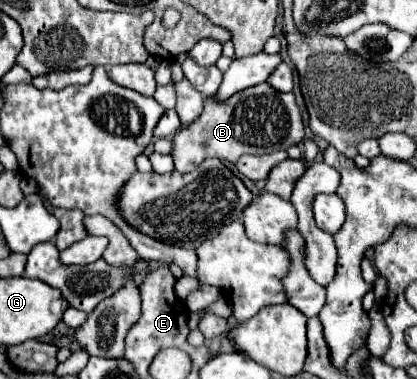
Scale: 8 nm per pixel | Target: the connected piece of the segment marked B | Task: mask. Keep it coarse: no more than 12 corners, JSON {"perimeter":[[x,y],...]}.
{"perimeter":[[268,83],[202,115],[172,139],[188,173],[208,157],[236,163],[298,145],[304,123],[292,93]]}

